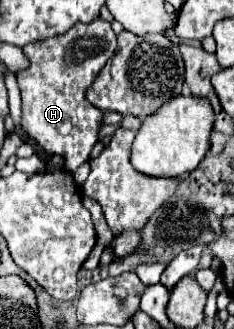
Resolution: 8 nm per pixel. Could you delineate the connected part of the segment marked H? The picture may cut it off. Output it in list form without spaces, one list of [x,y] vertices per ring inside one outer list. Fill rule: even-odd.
[[[98,18],[90,24],[74,24],[68,32],[60,36],[52,36],[48,40],[30,42],[22,48],[26,58],[30,60],[30,66],[18,72],[18,86],[22,94],[22,120],[20,126],[48,152],[48,154],[64,154],[66,156],[66,168],[76,170],[80,164],[84,164],[90,158],[92,146],[98,142],[98,130],[102,126],[102,110],[94,108],[86,98],[86,88],[94,82],[102,66],[108,62],[108,58],[116,50],[116,34],[110,28],[110,22]]]

